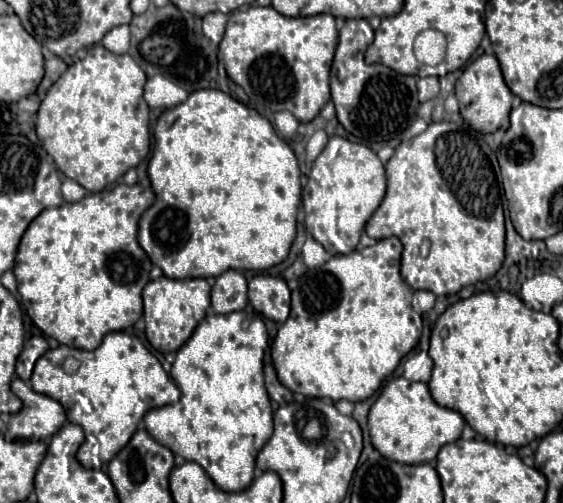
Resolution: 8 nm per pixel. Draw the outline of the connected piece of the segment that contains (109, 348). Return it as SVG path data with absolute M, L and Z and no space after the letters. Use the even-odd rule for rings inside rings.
M123 331L109 332L101 346L91 352L65 345L47 351L35 364L31 386L35 392L57 400L65 408L69 422L83 428L85 440L76 456L87 469L100 469L117 456L117 452L131 440L145 412L165 404L175 404L181 398L177 384L163 370L161 362L137 336ZM67 356L81 360L81 368L75 374L67 374L63 370L63 360Z

